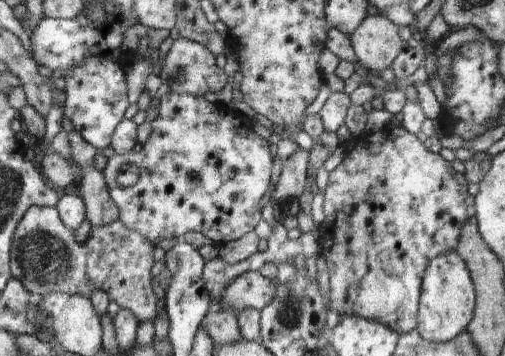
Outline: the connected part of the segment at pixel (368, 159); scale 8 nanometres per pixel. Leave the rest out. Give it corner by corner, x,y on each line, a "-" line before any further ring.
397,123
388,124
380,132
364,132
352,139
347,145
343,161
335,168
328,178
324,193
325,219
318,231
321,241
321,256
326,260
329,272
330,309
336,310
340,315
356,315
371,321
385,323
391,326
401,336
410,333
418,326
418,310
420,306
420,294
424,285
425,270
428,263
439,254
456,250
460,244
461,230
466,221
476,216
475,198
468,194
466,178
448,164
448,161
440,153
430,154
424,144
412,136
404,127

